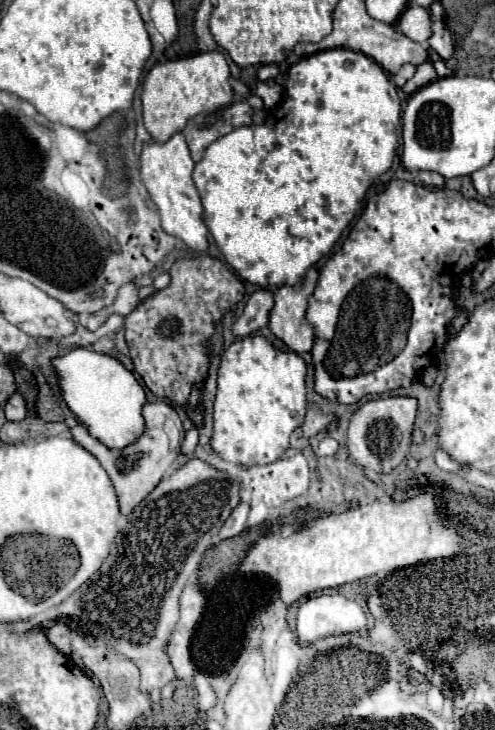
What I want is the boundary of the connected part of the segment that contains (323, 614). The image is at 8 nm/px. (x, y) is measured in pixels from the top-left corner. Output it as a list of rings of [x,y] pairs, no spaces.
[[[340,593],[310,597],[298,609],[296,633],[302,645],[310,645],[318,637],[338,633],[358,631],[360,635],[366,635],[366,627],[368,619],[362,607]]]

